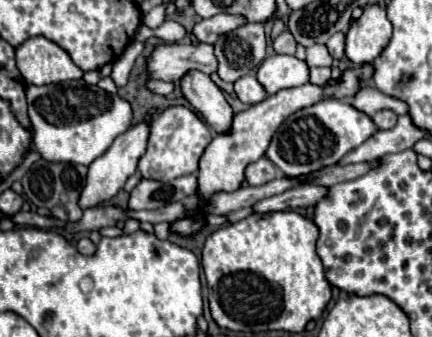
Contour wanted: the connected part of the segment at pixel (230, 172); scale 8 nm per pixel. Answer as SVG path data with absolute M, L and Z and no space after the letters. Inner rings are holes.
M362 64L358 68L348 68L340 74L340 80L328 80L322 86L316 84L302 84L296 88L288 88L288 90L280 90L272 96L268 96L266 100L262 100L260 104L250 106L248 110L240 112L234 116L232 128L228 134L218 134L212 138L210 146L206 148L202 160L200 160L200 170L198 170L198 196L200 198L210 198L212 194L224 190L224 192L232 192L238 190L240 184L244 182L244 170L250 162L260 160L266 154L266 148L270 144L272 134L278 130L278 126L296 110L308 108L324 98L336 98L336 100L346 100L346 98L354 98L358 94L358 90L362 88L360 82L368 82L372 80L374 74L374 66L372 64Z

